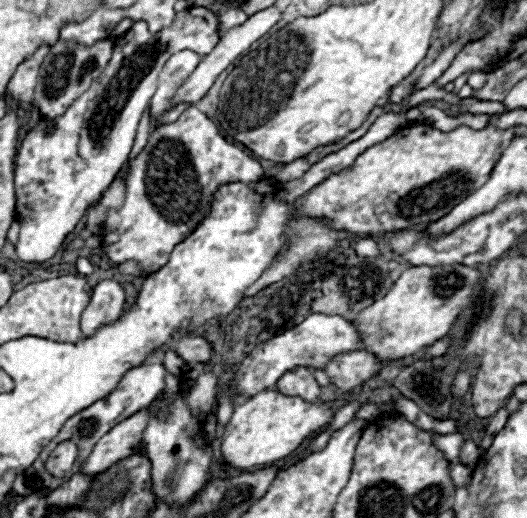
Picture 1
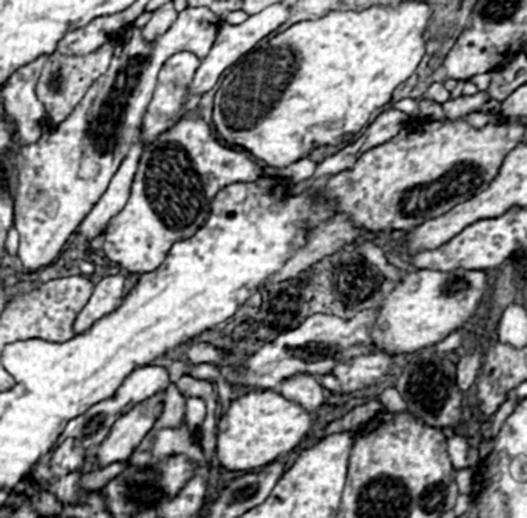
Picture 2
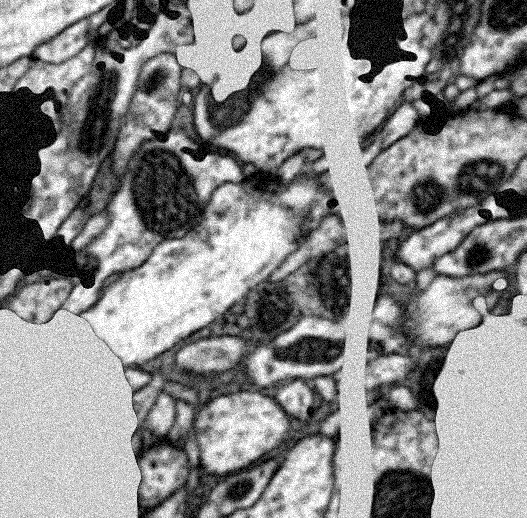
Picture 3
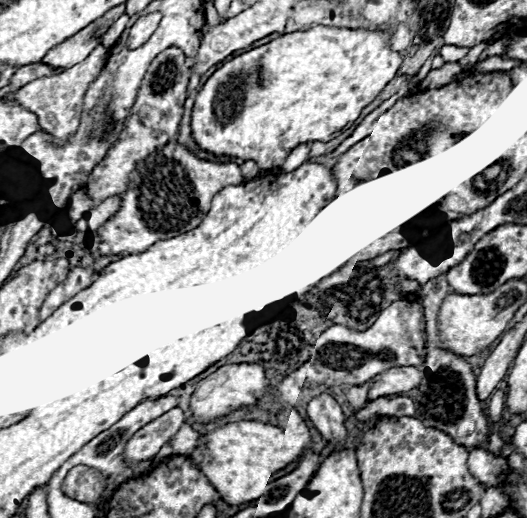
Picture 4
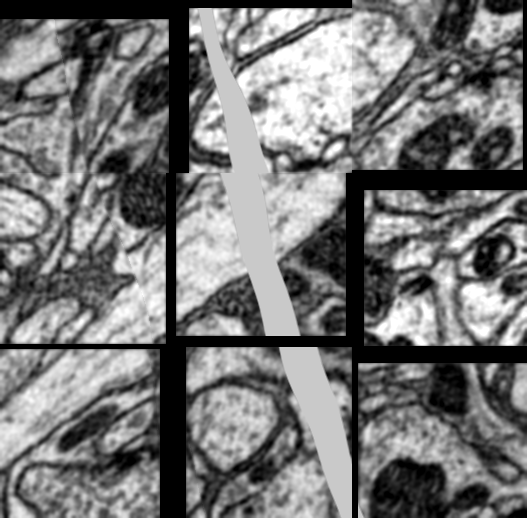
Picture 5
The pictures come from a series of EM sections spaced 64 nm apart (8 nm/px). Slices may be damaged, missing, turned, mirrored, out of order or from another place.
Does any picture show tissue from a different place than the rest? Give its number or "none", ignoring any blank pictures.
none

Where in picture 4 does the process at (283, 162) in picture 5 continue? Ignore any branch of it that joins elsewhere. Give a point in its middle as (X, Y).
(250, 171)

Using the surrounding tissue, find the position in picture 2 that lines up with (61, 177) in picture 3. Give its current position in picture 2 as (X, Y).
(82, 176)

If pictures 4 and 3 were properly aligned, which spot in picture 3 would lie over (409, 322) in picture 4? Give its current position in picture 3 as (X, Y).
(401, 311)

